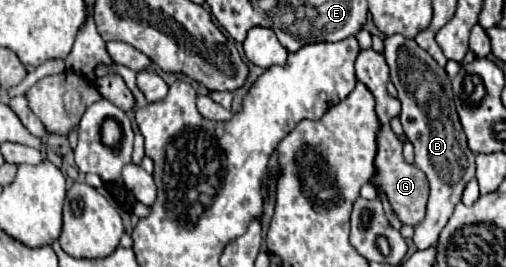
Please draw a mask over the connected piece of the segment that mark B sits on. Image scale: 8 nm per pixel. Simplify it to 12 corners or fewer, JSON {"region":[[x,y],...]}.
{"region":[[384,37],[400,121],[430,181],[416,247],[434,245],[474,155],[446,71]]}

